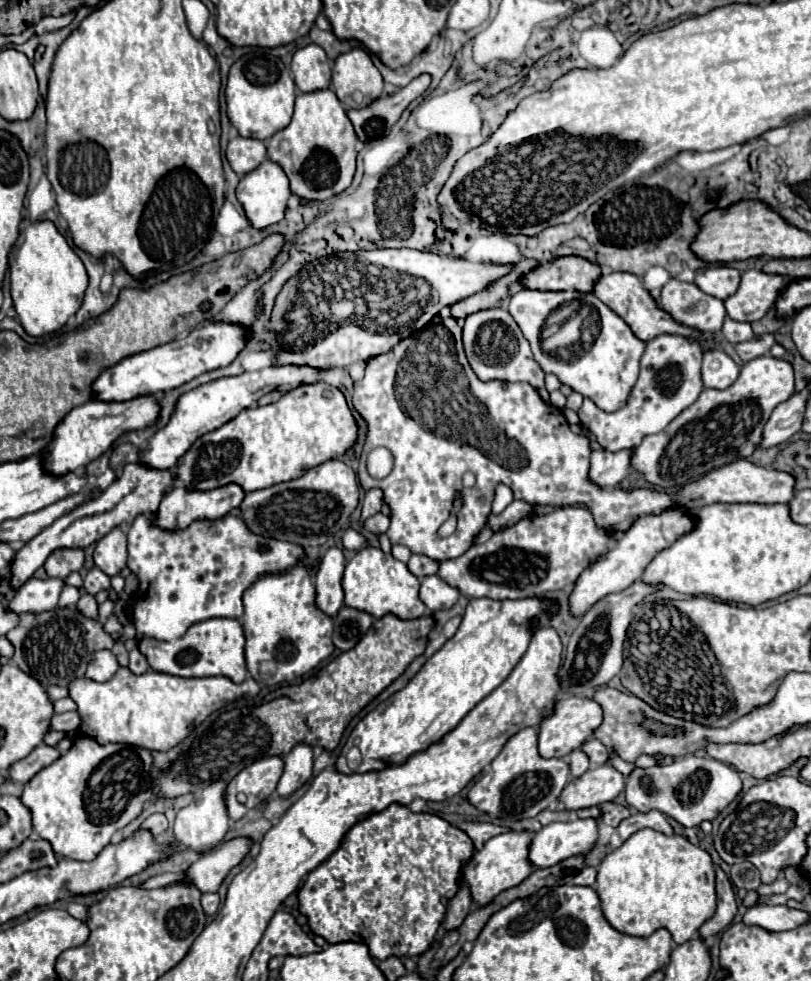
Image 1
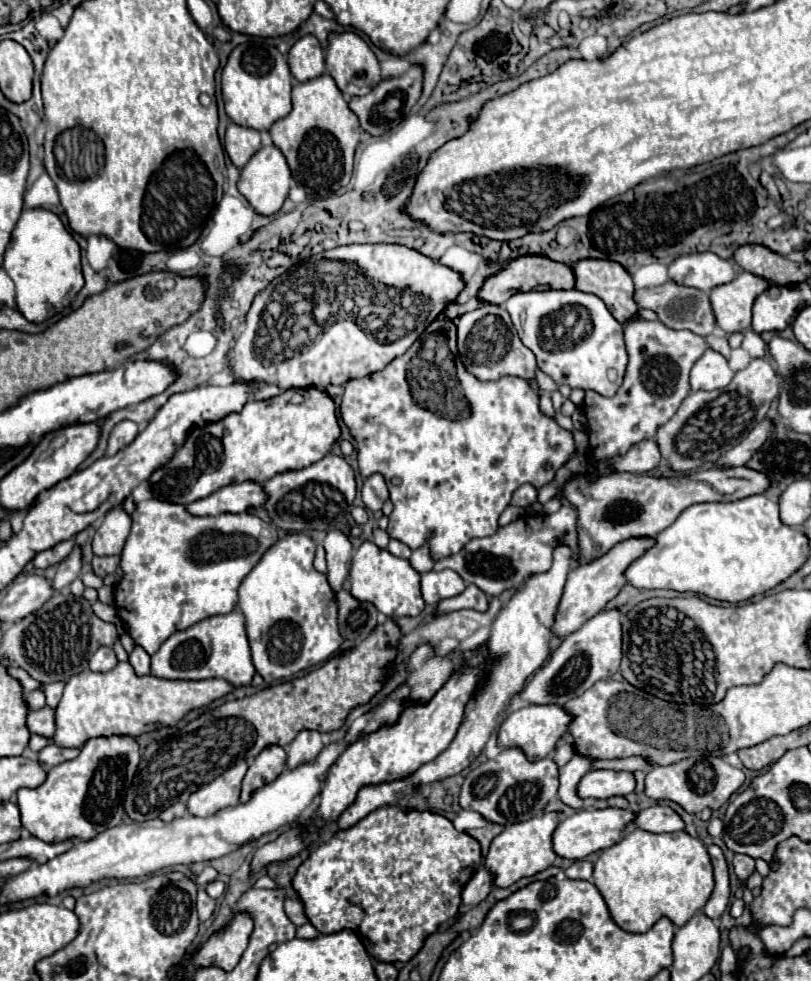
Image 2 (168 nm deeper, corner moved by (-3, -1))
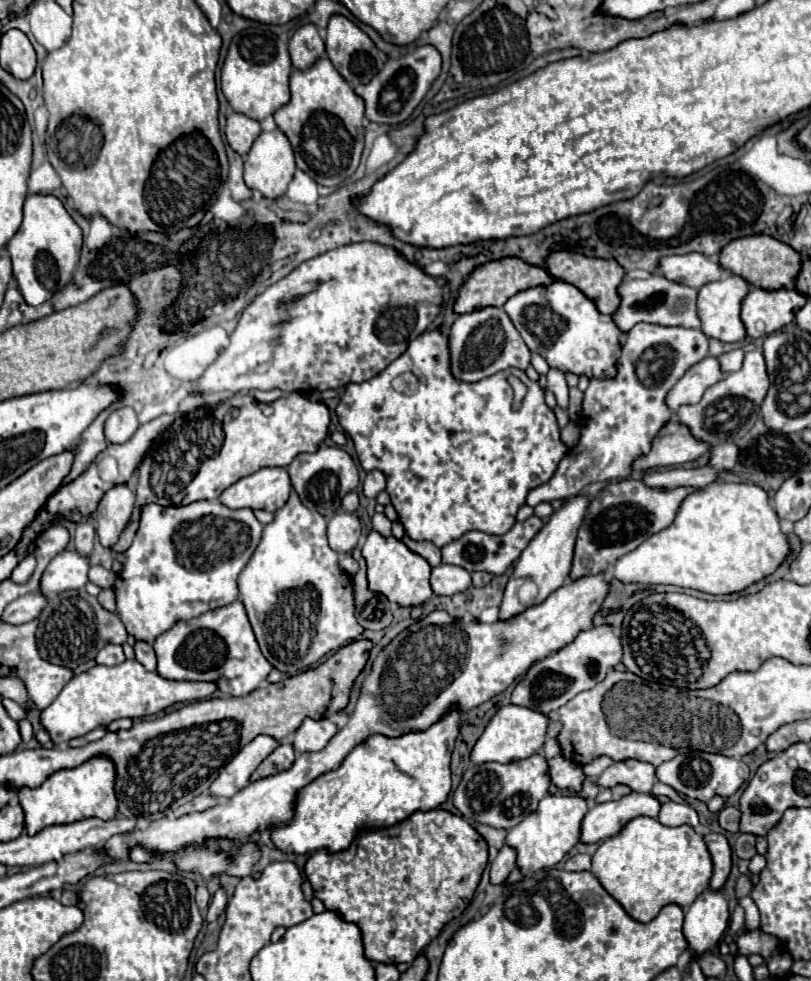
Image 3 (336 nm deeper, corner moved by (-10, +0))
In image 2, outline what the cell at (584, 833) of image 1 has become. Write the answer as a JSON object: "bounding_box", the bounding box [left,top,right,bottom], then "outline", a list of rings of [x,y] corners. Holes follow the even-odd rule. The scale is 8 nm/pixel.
{"bounding_box":[552,808,634,860],"outline":[[[604,808],[604,810],[580,810],[574,816],[568,816],[560,820],[552,834],[552,850],[558,858],[570,858],[570,860],[582,860],[592,852],[610,848],[620,836],[624,834],[626,826],[634,820],[634,812],[630,810],[618,810],[618,808]]]}

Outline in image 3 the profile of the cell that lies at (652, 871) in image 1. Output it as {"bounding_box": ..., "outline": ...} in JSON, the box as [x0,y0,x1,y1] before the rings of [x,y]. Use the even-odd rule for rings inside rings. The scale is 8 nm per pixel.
{"bounding_box":[591,817,711,923],"outline":[[[635,817],[629,823],[623,825],[623,829],[601,841],[597,851],[591,857],[591,873],[599,879],[599,883],[605,887],[605,891],[615,897],[623,909],[641,923],[651,921],[661,907],[669,903],[677,903],[681,907],[689,907],[697,895],[701,895],[709,887],[711,879],[711,855],[707,851],[707,845],[699,833],[691,825],[679,825],[679,827],[667,827],[651,817]]]}

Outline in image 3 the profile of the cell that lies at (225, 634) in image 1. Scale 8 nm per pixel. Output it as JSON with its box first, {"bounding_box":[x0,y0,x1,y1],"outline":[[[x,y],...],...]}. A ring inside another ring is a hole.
{"bounding_box":[153,601,273,697],"outline":[[[241,601],[207,611],[189,621],[177,621],[169,631],[155,639],[153,647],[159,659],[157,673],[161,677],[181,681],[209,681],[215,683],[221,693],[231,697],[255,691],[273,669],[255,641]]]}

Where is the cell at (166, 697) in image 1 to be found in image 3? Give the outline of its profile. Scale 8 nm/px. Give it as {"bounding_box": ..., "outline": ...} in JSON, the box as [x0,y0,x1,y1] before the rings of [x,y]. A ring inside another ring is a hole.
{"bounding_box":[41,661,217,745],"outline":[[[123,661],[113,667],[95,665],[85,673],[75,675],[55,697],[51,705],[47,705],[41,715],[41,727],[49,733],[53,745],[63,745],[73,737],[87,735],[95,727],[103,723],[111,723],[121,717],[145,717],[159,713],[161,709],[167,709],[175,703],[189,703],[189,701],[201,701],[211,697],[211,693],[217,691],[215,683],[191,683],[191,681],[169,681],[159,677],[159,673],[145,671],[145,667],[139,661]]]}

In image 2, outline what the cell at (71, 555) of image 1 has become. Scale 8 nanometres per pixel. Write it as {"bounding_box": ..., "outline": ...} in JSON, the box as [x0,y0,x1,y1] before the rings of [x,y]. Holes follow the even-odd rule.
{"bounding_box":[32,540,76,568],"outline":[[[64,540],[64,542],[60,542],[60,544],[56,544],[56,546],[40,552],[40,554],[36,554],[36,558],[34,558],[32,562],[34,562],[36,568],[56,566],[56,564],[60,564],[62,560],[66,560],[66,558],[70,556],[70,552],[74,550],[74,546],[76,546],[74,540]]]}

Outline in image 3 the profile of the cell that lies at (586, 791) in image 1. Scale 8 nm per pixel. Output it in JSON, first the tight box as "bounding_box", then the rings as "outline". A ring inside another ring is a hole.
{"bounding_box":[597,759,655,793],"outline":[[[625,759],[607,767],[597,779],[597,785],[601,787],[615,787],[619,783],[629,785],[633,791],[651,793],[655,783],[655,767],[645,761]]]}

